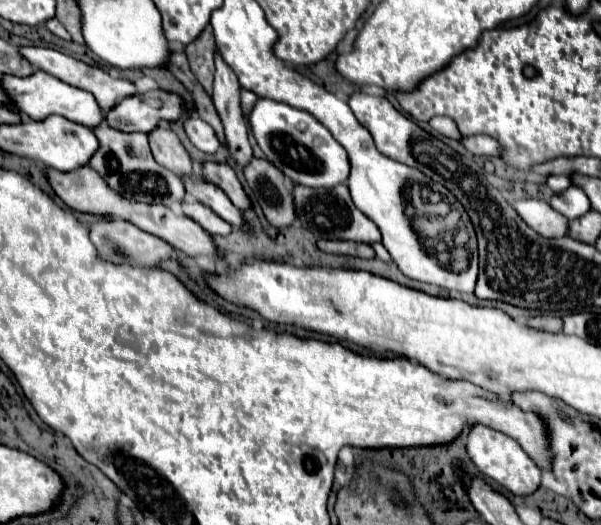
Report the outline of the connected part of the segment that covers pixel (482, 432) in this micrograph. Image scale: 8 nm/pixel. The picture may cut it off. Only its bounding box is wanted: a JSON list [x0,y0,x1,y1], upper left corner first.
[467,426,541,496]

